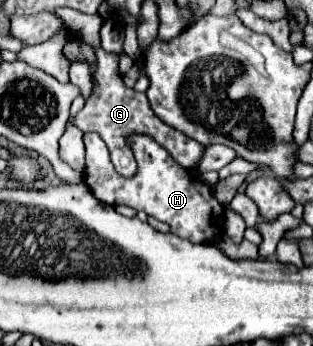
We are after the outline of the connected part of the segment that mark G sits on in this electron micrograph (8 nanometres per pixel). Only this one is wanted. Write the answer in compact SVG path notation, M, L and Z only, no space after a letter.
M98 48L96 50L96 70L92 74L94 80L94 88L90 98L86 100L84 108L78 112L78 116L74 118L74 124L82 130L82 132L98 132L102 136L102 140L106 142L112 158L114 158L114 166L116 172L122 176L132 176L136 172L136 160L128 142L130 134L148 134L150 138L154 138L162 148L168 150L168 154L184 168L192 168L196 166L196 160L200 160L200 152L202 152L202 144L184 136L182 132L178 132L176 128L164 124L150 108L146 94L130 90L124 86L122 76L118 72L118 54L108 54L106 50Z

